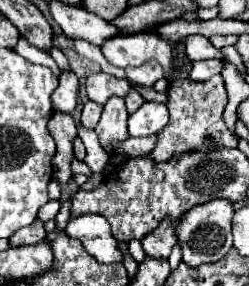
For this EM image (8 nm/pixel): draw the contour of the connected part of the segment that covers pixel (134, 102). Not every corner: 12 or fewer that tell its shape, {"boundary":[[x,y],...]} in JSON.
{"boundary":[[129,91],[125,105],[129,115],[145,103],[145,99],[135,91]]}

